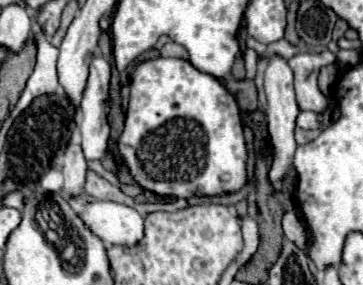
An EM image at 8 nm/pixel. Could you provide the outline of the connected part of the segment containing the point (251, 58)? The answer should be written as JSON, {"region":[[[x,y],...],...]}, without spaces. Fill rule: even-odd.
{"region":[[[248,48],[248,50],[244,52],[244,60],[246,60],[246,78],[254,78],[254,74],[256,74],[256,64],[258,64],[258,54],[256,54],[256,50]]]}

